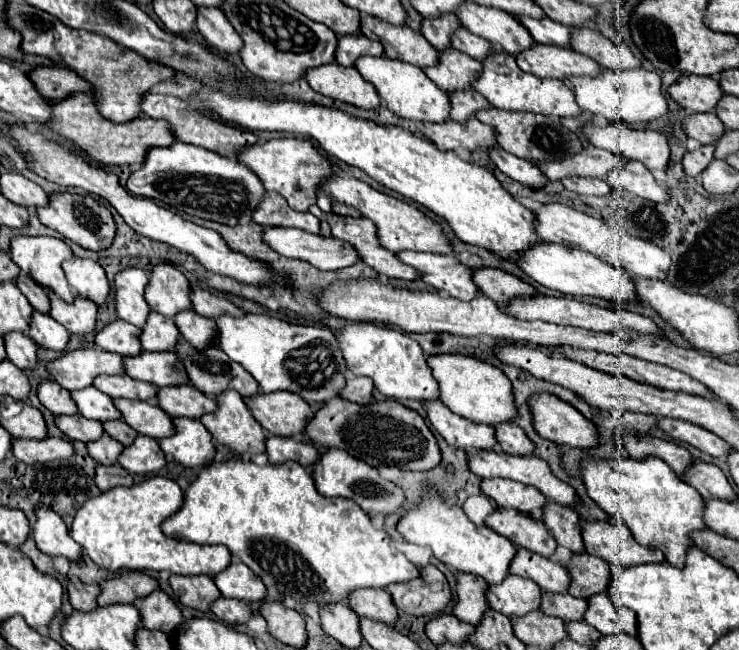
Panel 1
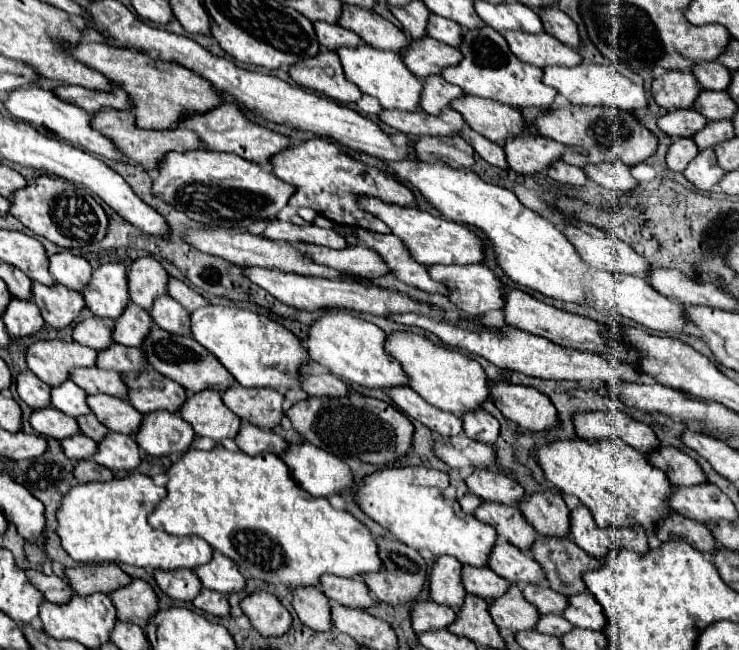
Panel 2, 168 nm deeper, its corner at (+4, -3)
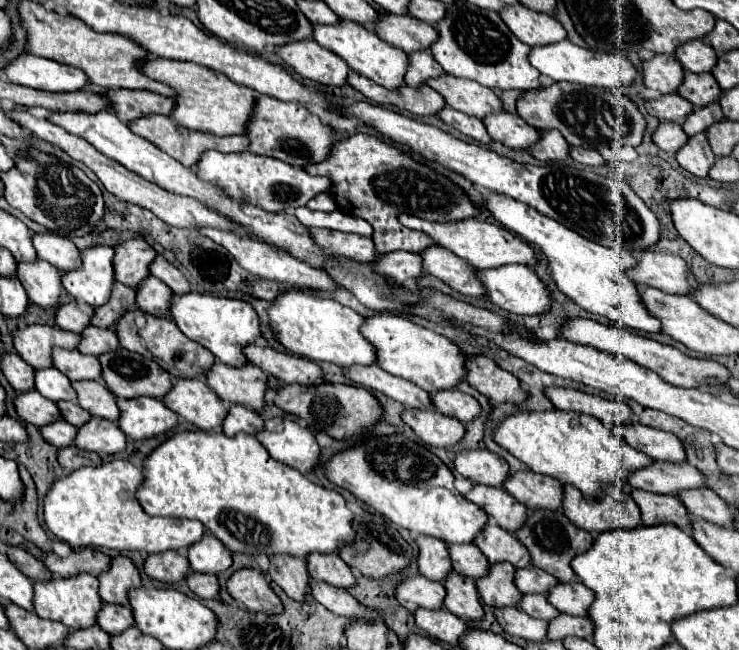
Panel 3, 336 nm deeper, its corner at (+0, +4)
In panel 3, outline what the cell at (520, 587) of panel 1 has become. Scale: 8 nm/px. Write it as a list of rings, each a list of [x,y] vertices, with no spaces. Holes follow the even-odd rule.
[[[451,544],[449,546],[453,570],[461,576],[479,580],[489,574],[489,562],[475,544]]]

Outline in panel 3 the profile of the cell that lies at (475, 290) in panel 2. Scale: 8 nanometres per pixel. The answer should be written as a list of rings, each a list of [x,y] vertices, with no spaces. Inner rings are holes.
[[[505,264],[499,268],[487,268],[475,272],[481,284],[485,286],[485,296],[499,308],[513,312],[513,314],[541,314],[549,308],[551,296],[545,290],[545,284],[537,278],[535,272],[531,272],[523,264]]]

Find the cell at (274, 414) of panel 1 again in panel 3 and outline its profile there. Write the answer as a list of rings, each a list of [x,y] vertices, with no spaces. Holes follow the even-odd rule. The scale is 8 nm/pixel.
[[[217,362],[207,374],[209,386],[227,404],[241,404],[253,410],[265,408],[267,376],[261,368],[247,364],[245,368],[233,368]]]

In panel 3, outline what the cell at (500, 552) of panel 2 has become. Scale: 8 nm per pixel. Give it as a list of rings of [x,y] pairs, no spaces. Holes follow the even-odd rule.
[[[491,520],[483,528],[483,532],[477,536],[475,546],[479,546],[479,550],[487,556],[487,560],[491,564],[509,562],[515,568],[531,566],[531,556],[529,556],[527,548],[513,534],[505,532]]]

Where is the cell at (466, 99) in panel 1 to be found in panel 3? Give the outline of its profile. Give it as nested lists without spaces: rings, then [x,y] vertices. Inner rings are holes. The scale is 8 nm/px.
[[[415,52],[409,56],[409,76],[405,78],[405,84],[411,88],[421,88],[431,78],[445,76],[445,70],[433,60],[431,52]]]

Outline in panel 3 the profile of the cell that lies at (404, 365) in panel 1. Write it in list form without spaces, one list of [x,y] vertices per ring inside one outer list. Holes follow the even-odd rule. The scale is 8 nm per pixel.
[[[287,292],[269,308],[269,318],[277,340],[291,352],[315,360],[333,362],[341,368],[377,364],[377,348],[361,334],[365,318],[355,310],[341,306],[331,298],[321,298],[309,292]]]

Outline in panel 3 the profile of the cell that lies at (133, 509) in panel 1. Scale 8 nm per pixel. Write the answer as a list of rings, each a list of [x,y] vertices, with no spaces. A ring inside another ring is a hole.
[[[113,460],[109,464],[97,468],[79,468],[73,474],[67,474],[63,480],[55,480],[53,488],[47,492],[45,498],[45,522],[47,528],[71,548],[111,548],[117,552],[143,552],[143,554],[159,554],[167,550],[187,550],[191,544],[197,544],[203,534],[205,526],[201,522],[191,520],[173,520],[161,516],[149,516],[143,512],[141,504],[137,502],[137,488],[141,488],[145,476],[141,468],[133,466],[129,460]]]

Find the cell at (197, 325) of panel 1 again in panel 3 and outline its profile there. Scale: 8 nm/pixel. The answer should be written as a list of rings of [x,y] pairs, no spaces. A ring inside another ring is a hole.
[[[151,276],[151,280],[137,288],[137,306],[147,314],[171,318],[171,300],[173,290],[155,276]]]

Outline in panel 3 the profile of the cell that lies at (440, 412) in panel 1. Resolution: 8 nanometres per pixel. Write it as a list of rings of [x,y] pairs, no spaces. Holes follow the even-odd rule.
[[[369,366],[369,368],[347,368],[345,372],[353,382],[359,386],[365,386],[369,390],[377,390],[397,402],[401,402],[405,408],[415,408],[415,410],[435,410],[435,404],[429,396],[429,392],[421,390],[413,382],[401,380],[379,366]]]

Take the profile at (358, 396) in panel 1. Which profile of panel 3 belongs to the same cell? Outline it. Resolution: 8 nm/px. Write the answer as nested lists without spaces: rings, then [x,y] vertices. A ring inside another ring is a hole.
[[[249,344],[245,348],[245,354],[251,364],[273,374],[283,384],[317,386],[323,380],[323,370],[315,362],[293,356],[293,354],[277,352],[275,348],[271,348],[267,344]]]

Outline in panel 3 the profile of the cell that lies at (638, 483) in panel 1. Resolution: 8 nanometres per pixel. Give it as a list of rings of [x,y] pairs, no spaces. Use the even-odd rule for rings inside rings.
[[[519,410],[495,430],[495,442],[509,450],[523,464],[527,464],[533,472],[551,476],[561,484],[575,486],[585,494],[587,500],[597,500],[603,486],[621,486],[623,480],[627,480],[635,470],[653,464],[649,456],[629,446],[597,418],[577,412]]]

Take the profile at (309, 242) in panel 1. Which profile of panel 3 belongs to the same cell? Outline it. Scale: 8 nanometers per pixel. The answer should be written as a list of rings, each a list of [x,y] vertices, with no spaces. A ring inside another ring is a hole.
[[[395,250],[387,254],[379,254],[375,268],[397,282],[413,280],[421,274],[421,260],[417,260],[417,254],[407,250]]]

